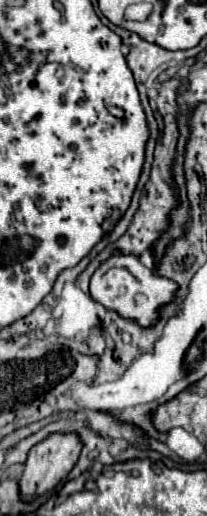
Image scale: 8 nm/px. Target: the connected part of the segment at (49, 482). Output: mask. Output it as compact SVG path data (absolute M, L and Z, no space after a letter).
M54 432L50 434L48 438L44 438L42 442L38 442L30 454L28 454L28 460L24 464L24 474L20 478L20 492L22 492L22 498L24 500L32 500L34 496L40 496L48 490L52 490L58 482L62 482L68 472L74 468L74 464L78 462L78 456L80 456L80 450L82 450L82 440L76 432Z

